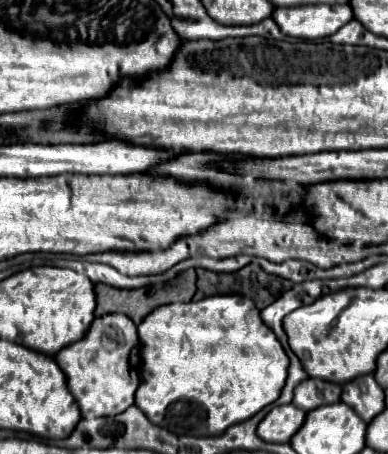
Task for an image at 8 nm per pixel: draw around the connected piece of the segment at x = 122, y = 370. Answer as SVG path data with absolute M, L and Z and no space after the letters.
M112 313L112 315L94 319L94 323L86 331L86 335L78 343L72 343L70 347L64 347L62 351L58 351L58 355L54 359L56 359L58 367L62 367L66 379L68 379L68 389L74 395L74 399L78 401L84 419L114 417L114 415L126 411L126 407L134 405L134 395L140 385L140 373L138 373L140 353L138 353L136 325L132 323L130 317L126 317L122 313Z

